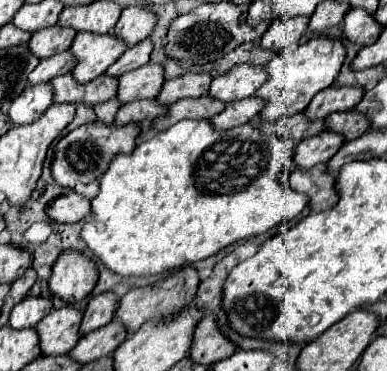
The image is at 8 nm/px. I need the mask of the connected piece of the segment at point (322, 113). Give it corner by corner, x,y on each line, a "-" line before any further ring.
331,86
313,96
305,114
309,118
327,118
333,112
351,110
359,104
365,90
359,86

